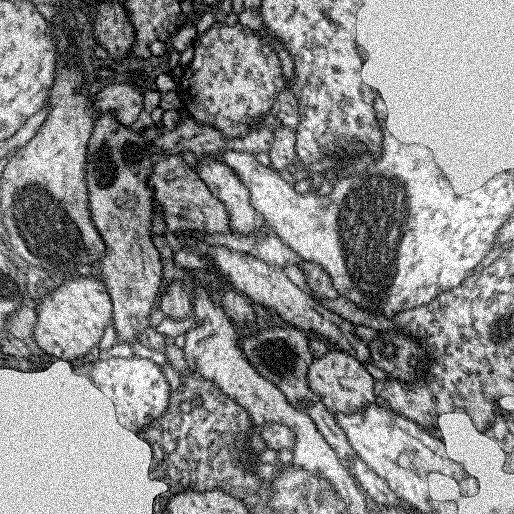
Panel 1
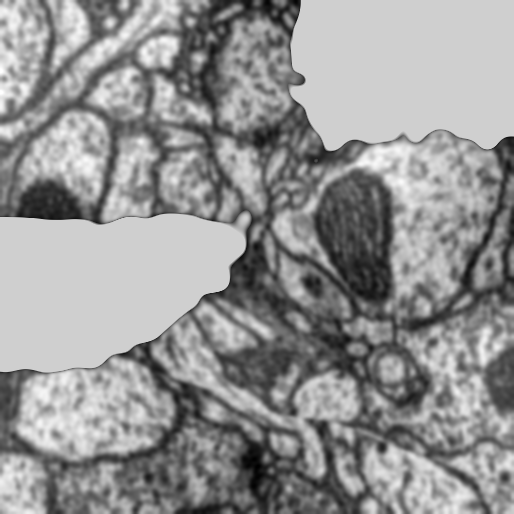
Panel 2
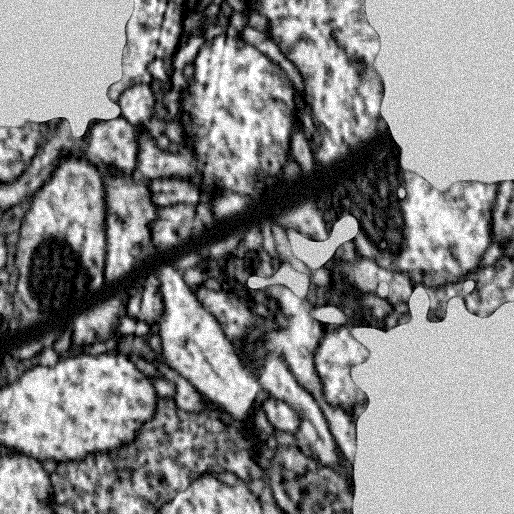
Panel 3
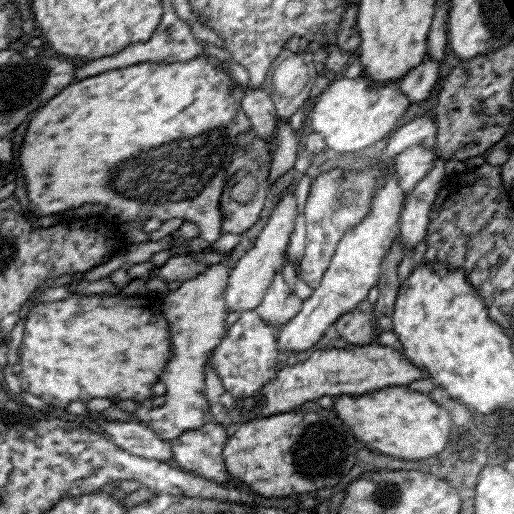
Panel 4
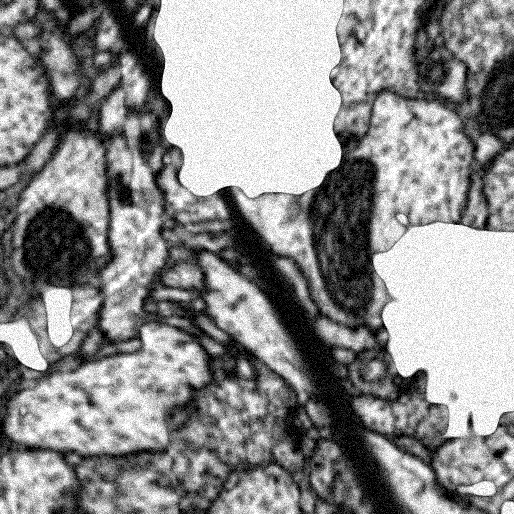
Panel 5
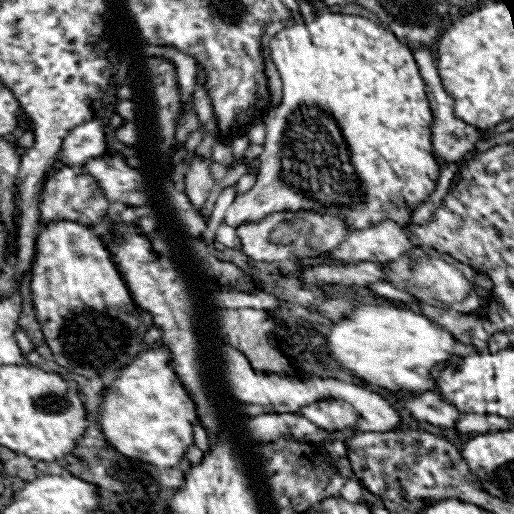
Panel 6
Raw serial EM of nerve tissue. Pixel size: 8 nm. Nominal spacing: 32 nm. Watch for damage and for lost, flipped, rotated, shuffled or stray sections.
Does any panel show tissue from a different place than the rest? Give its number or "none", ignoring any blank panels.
none

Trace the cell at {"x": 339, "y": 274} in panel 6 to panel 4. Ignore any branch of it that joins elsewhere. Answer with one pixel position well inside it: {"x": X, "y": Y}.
{"x": 285, "y": 155}

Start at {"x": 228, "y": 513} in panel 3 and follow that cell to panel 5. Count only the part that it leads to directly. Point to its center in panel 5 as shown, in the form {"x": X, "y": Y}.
{"x": 261, "y": 511}

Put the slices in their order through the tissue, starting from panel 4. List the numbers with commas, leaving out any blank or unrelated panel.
4, 6, 2, 3, 5, 1

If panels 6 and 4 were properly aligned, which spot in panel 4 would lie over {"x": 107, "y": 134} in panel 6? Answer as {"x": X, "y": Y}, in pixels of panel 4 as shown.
{"x": 126, "y": 420}

